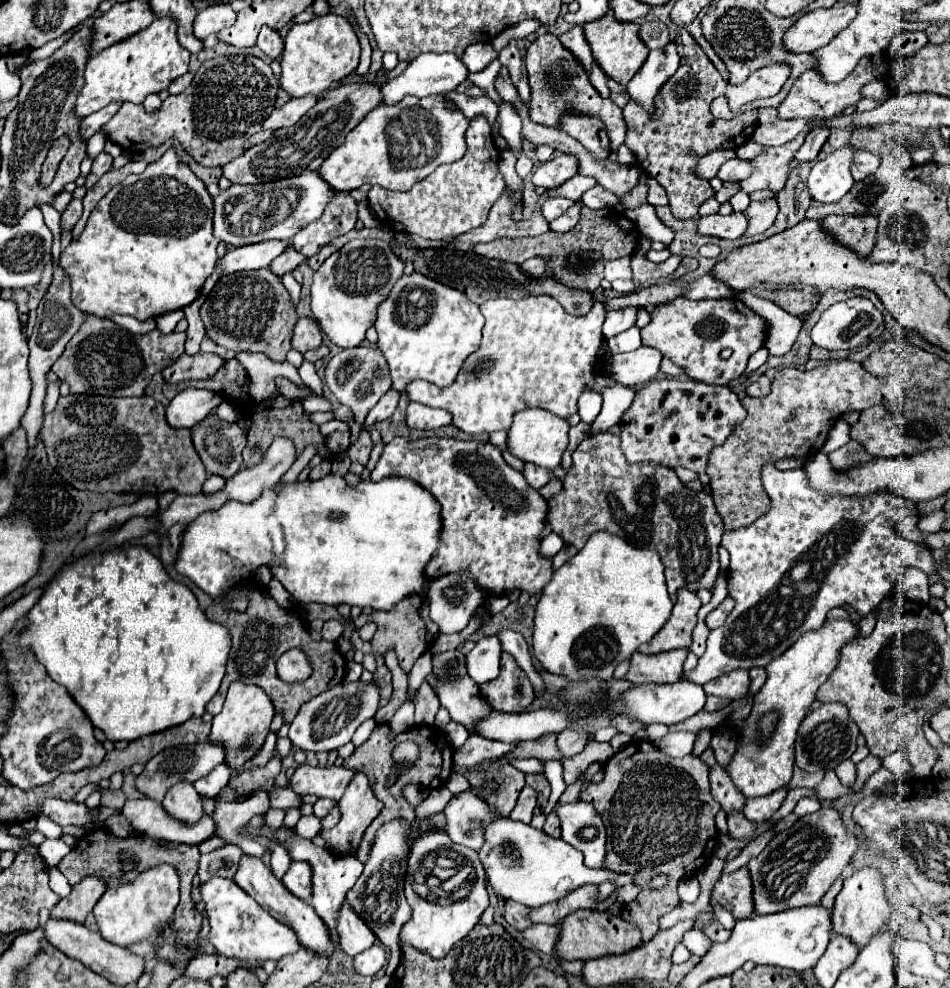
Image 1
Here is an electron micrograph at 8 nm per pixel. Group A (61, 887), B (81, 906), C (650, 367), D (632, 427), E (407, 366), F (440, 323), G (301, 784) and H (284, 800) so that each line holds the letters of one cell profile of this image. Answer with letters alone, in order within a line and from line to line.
A
B
C
D
E F
G
H

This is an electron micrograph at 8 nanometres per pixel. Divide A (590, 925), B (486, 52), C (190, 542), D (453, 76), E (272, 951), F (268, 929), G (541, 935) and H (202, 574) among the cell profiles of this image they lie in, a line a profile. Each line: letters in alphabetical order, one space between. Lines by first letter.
A
B
C H
D
E F
G

